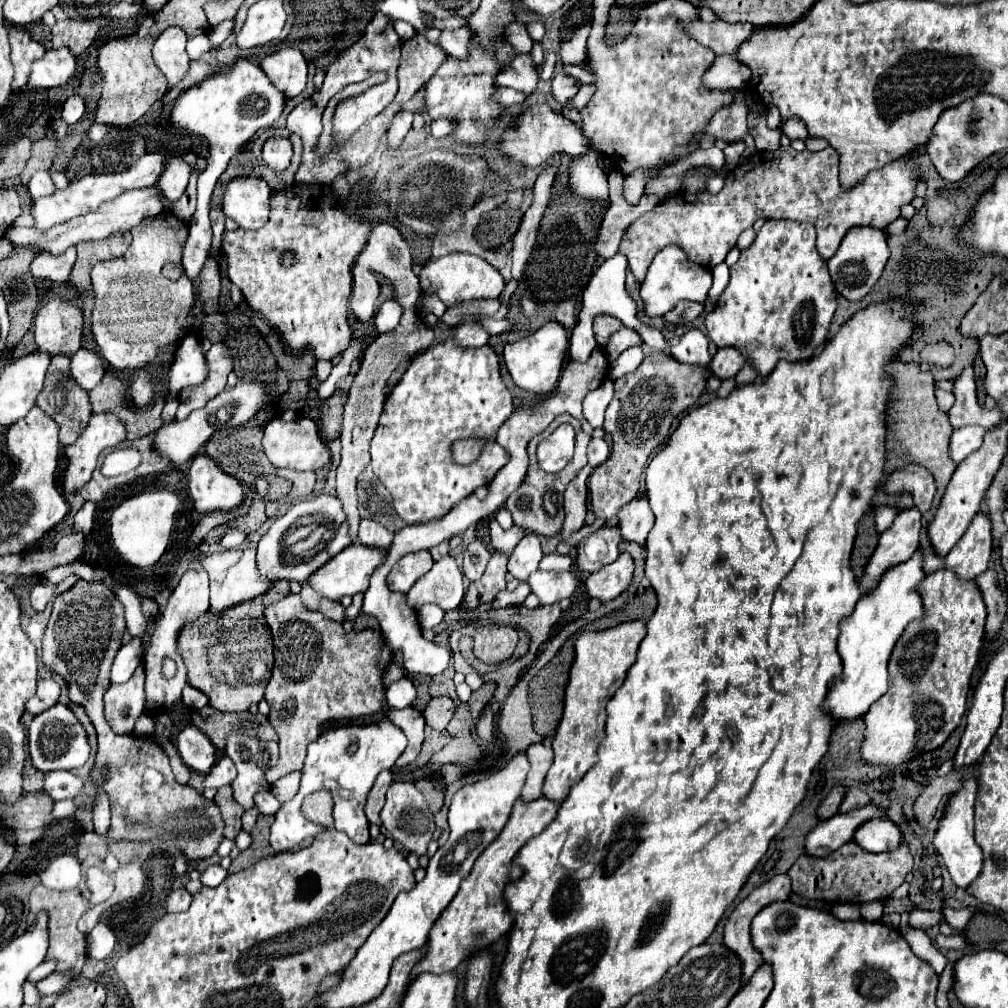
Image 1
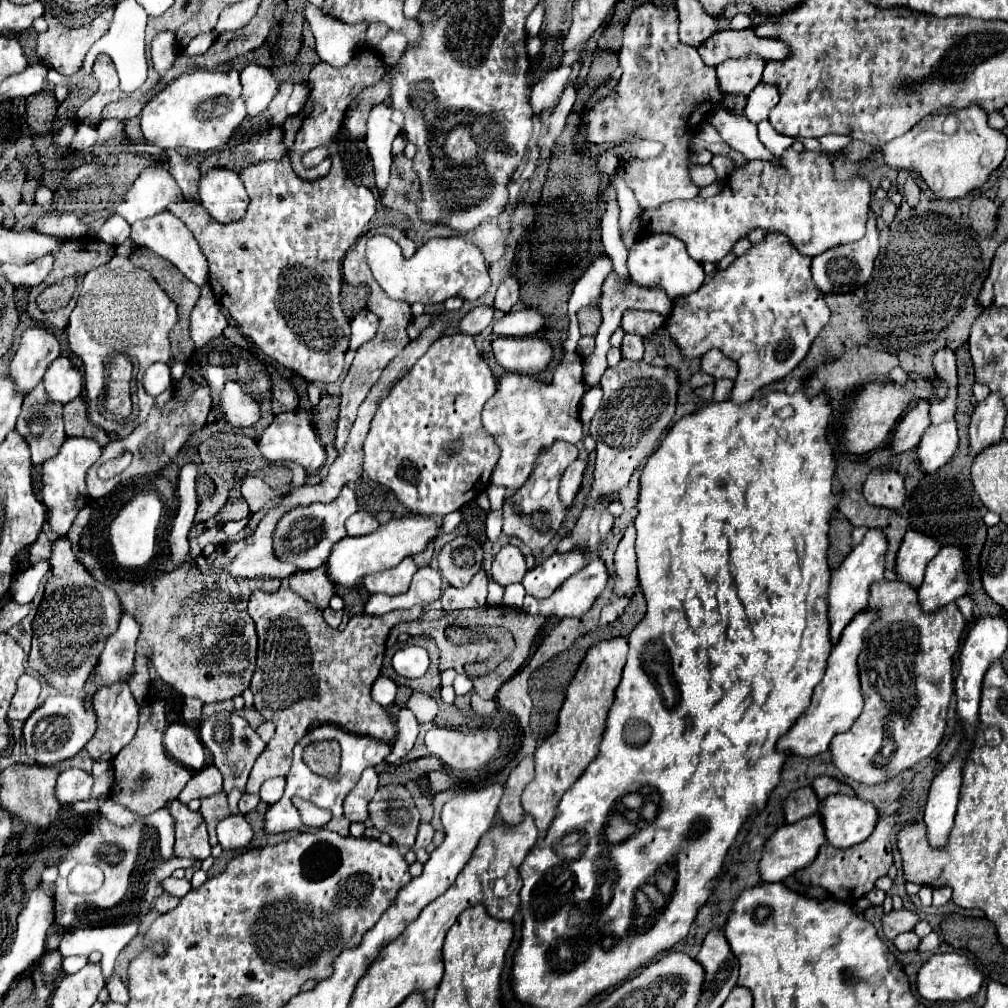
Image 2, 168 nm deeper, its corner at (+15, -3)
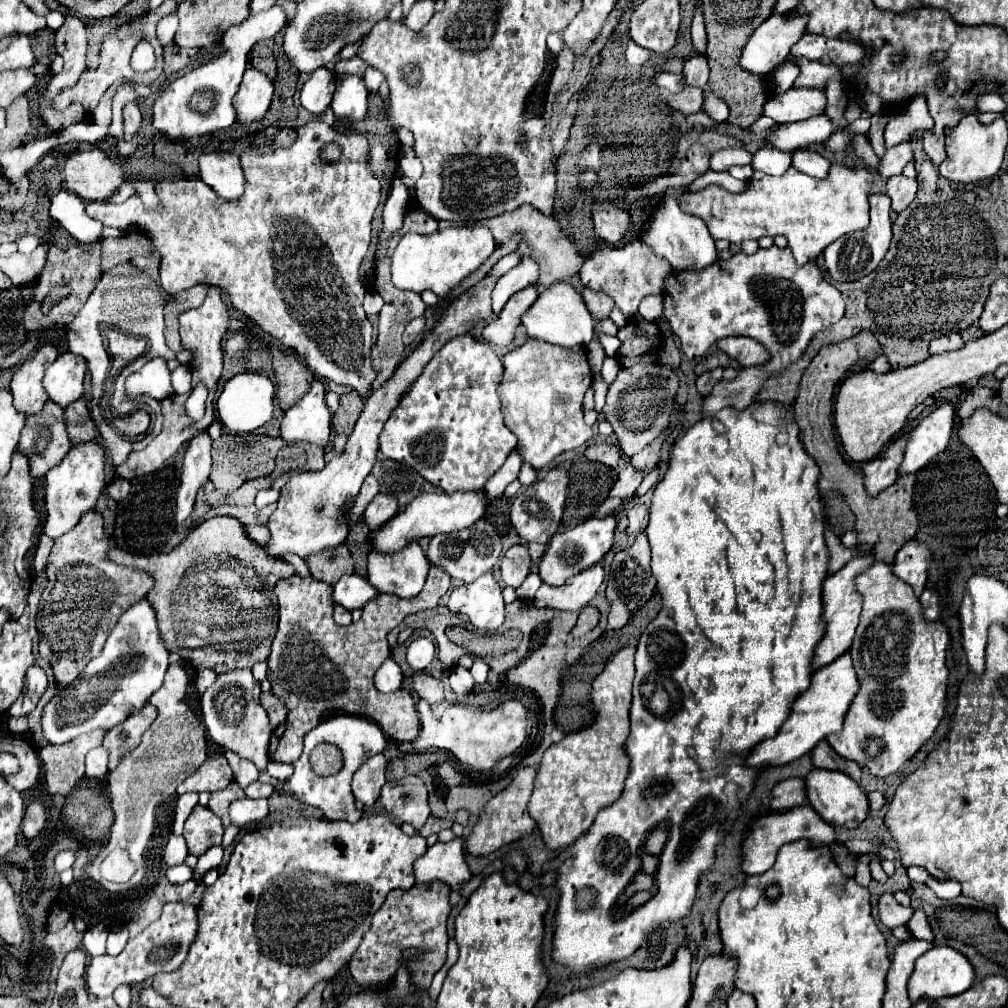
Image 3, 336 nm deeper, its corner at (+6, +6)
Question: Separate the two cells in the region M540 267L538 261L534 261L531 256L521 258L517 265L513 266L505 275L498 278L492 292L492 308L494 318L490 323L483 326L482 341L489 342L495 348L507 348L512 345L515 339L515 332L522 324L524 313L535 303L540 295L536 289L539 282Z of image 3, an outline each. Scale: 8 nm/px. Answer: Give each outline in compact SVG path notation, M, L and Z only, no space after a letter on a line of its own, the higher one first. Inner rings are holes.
M531 256L521 258L517 265L513 266L505 275L498 278L492 292L493 314L498 314L517 291L537 286L540 276L538 261L534 261Z
M536 286L517 291L509 297L505 306L490 323L483 326L482 341L489 342L495 348L507 348L515 339L515 332L522 324L524 313L535 303L540 295Z

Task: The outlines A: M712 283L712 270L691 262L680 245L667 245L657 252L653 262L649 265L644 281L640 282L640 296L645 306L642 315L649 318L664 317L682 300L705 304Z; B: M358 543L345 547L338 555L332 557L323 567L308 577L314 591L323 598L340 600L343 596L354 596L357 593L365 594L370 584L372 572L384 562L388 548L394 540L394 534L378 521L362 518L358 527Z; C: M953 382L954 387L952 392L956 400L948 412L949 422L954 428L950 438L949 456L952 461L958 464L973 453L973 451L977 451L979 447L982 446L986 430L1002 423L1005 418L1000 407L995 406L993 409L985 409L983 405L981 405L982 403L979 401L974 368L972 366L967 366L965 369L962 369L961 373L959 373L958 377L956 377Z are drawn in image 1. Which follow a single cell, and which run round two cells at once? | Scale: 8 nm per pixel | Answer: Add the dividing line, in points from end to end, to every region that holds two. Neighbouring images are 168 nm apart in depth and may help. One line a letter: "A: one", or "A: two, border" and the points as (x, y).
A: one
B: two, border (359, 542), (373, 546), (387, 548)
C: two, border (954, 429), (968, 424), (979, 424), (985, 430)

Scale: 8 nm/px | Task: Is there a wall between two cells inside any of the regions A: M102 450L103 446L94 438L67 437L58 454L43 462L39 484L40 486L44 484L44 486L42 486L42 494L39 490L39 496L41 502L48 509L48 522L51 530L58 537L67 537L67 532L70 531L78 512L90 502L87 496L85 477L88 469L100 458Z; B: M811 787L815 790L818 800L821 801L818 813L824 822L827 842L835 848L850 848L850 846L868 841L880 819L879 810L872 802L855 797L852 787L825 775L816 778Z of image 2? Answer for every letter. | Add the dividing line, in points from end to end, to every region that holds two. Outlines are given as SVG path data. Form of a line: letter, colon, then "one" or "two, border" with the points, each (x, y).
A: one
B: two, border (854, 797), (839, 794), (828, 796), (821, 801)

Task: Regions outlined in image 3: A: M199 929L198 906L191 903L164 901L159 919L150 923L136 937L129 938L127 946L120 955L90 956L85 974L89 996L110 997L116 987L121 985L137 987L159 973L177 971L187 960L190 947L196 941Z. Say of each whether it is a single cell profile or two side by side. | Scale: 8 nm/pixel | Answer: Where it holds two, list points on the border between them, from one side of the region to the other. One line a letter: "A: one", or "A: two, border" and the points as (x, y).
A: one

